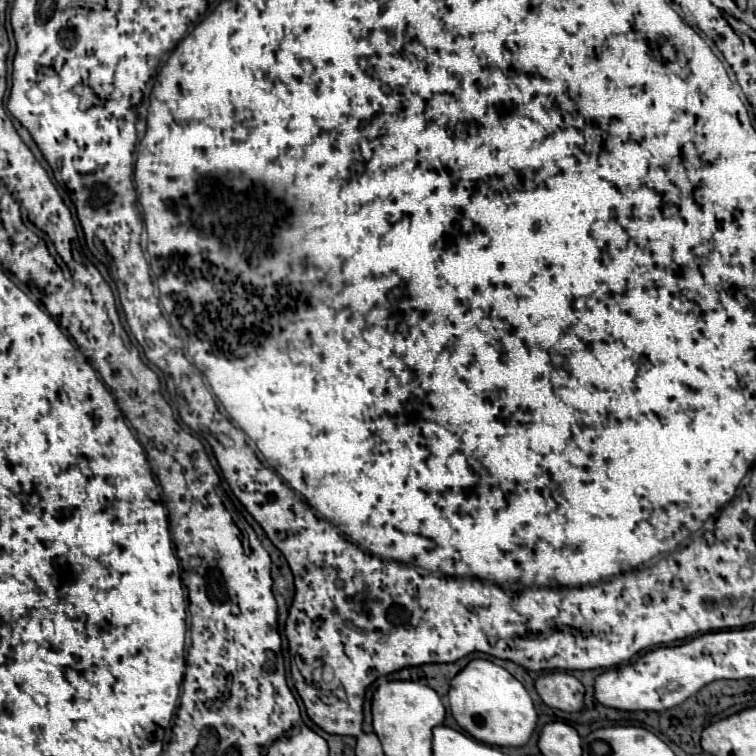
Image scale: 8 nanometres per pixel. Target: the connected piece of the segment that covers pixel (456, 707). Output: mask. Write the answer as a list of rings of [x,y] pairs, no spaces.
[[[473,659],[453,677],[449,705],[457,725],[487,745],[521,747],[529,741],[537,725],[537,713],[527,689],[509,671],[487,659]]]

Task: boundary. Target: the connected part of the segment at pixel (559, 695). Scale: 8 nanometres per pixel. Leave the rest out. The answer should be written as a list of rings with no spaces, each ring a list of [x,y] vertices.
[[[554,671],[541,676],[535,683],[537,693],[541,695],[547,707],[559,711],[581,711],[585,699],[585,687],[577,677],[567,671]]]

